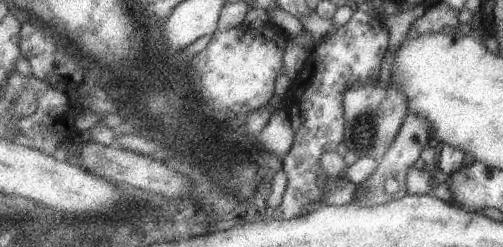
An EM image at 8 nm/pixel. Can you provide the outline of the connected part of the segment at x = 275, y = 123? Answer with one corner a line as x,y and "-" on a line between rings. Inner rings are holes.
278,108
273,111
268,124
261,130
258,143
262,144
265,151
283,158
292,148
294,137
295,130
287,110

